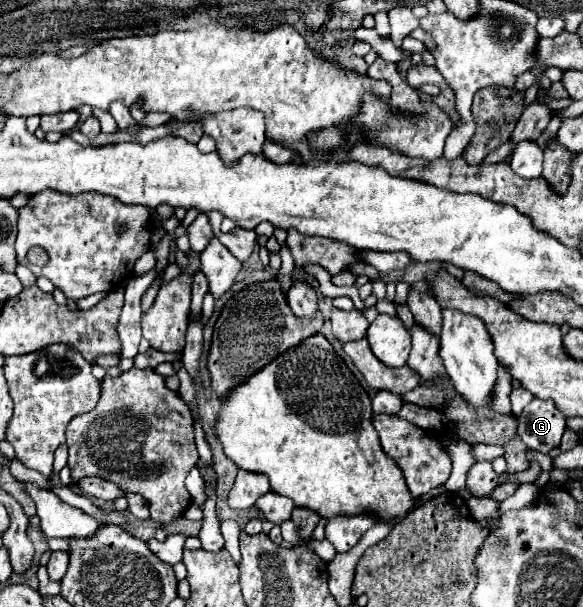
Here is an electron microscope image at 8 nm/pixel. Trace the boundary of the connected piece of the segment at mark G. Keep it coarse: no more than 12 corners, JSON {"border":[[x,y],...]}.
{"border":[[534,398],[518,416],[518,436],[548,454],[560,446],[566,416]]}

